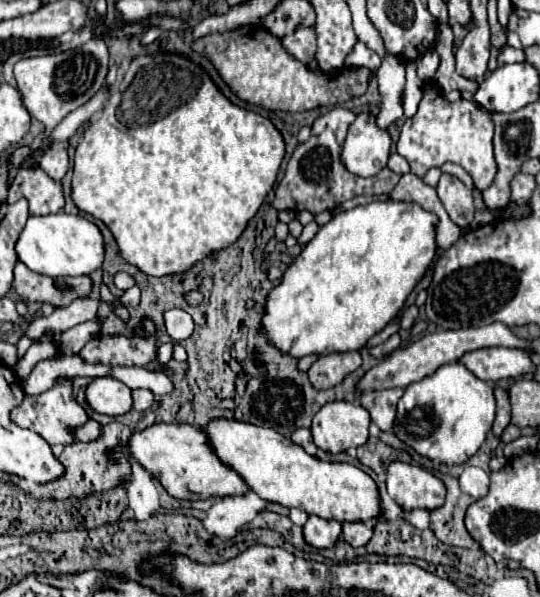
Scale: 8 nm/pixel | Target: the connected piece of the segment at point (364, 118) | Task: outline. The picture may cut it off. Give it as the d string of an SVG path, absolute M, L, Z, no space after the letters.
M362 112L348 128L342 162L356 176L374 176L386 166L390 148L392 134L376 124L372 112Z

